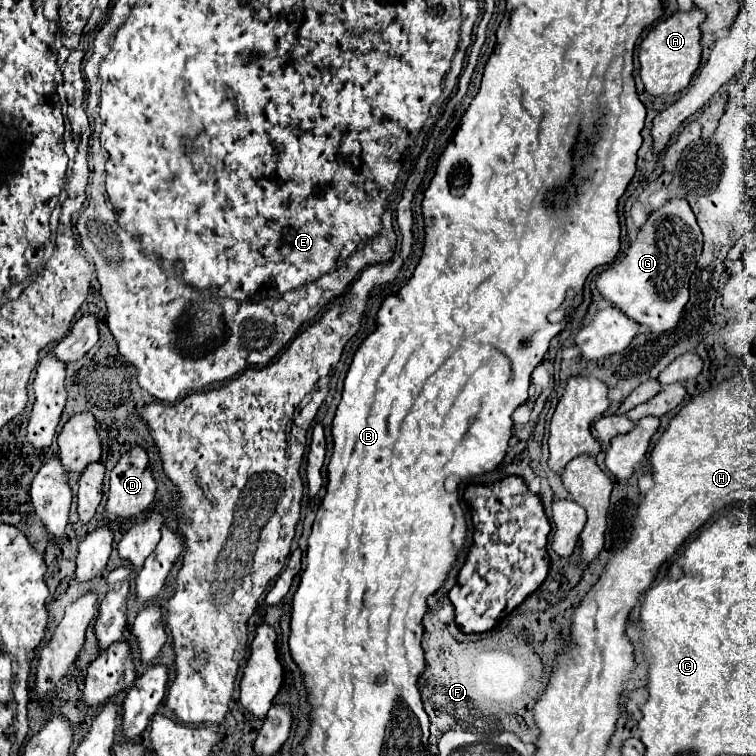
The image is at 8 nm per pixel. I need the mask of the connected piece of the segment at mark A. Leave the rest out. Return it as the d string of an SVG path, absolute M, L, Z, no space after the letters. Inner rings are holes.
M692 9L690 13L678 11L666 21L660 21L640 45L640 79L650 95L674 95L680 93L692 81L694 71L700 65L702 45L700 45L700 25L706 19L704 11Z

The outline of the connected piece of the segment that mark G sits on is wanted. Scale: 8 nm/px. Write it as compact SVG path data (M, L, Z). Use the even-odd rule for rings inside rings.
M670 199L664 207L650 213L648 221L642 225L636 241L626 251L626 257L620 263L614 263L600 273L596 287L614 307L622 309L630 319L640 325L646 325L654 333L664 333L676 327L684 305L688 303L688 281L696 269L696 261L702 253L702 233L696 223L696 215L684 199Z

